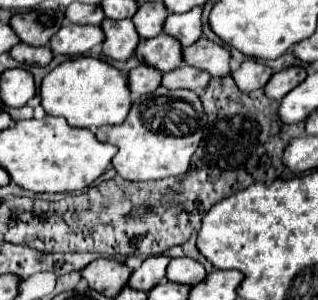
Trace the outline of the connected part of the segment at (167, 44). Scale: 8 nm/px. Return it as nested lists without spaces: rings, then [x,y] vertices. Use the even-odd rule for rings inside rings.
[[[160,33],[158,37],[152,39],[142,39],[136,47],[136,57],[142,63],[160,69],[162,73],[174,71],[184,61],[182,45],[168,33]]]

